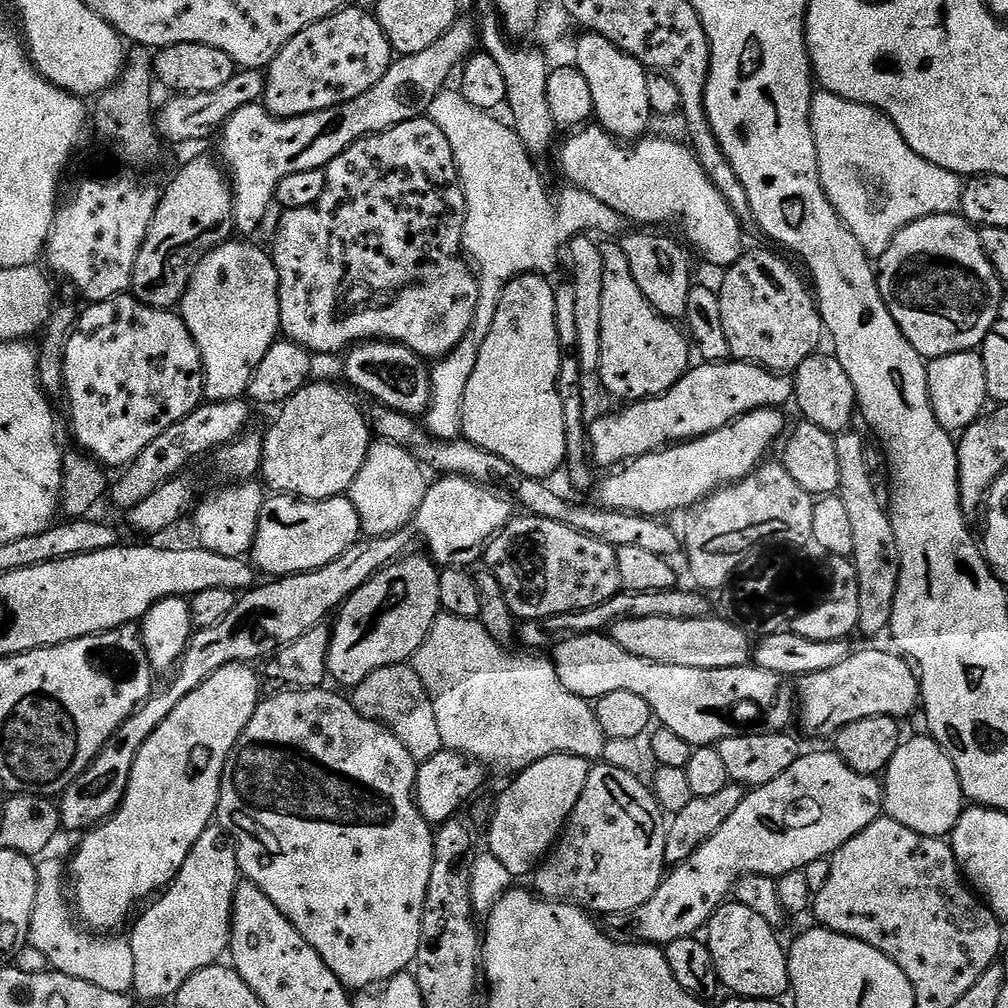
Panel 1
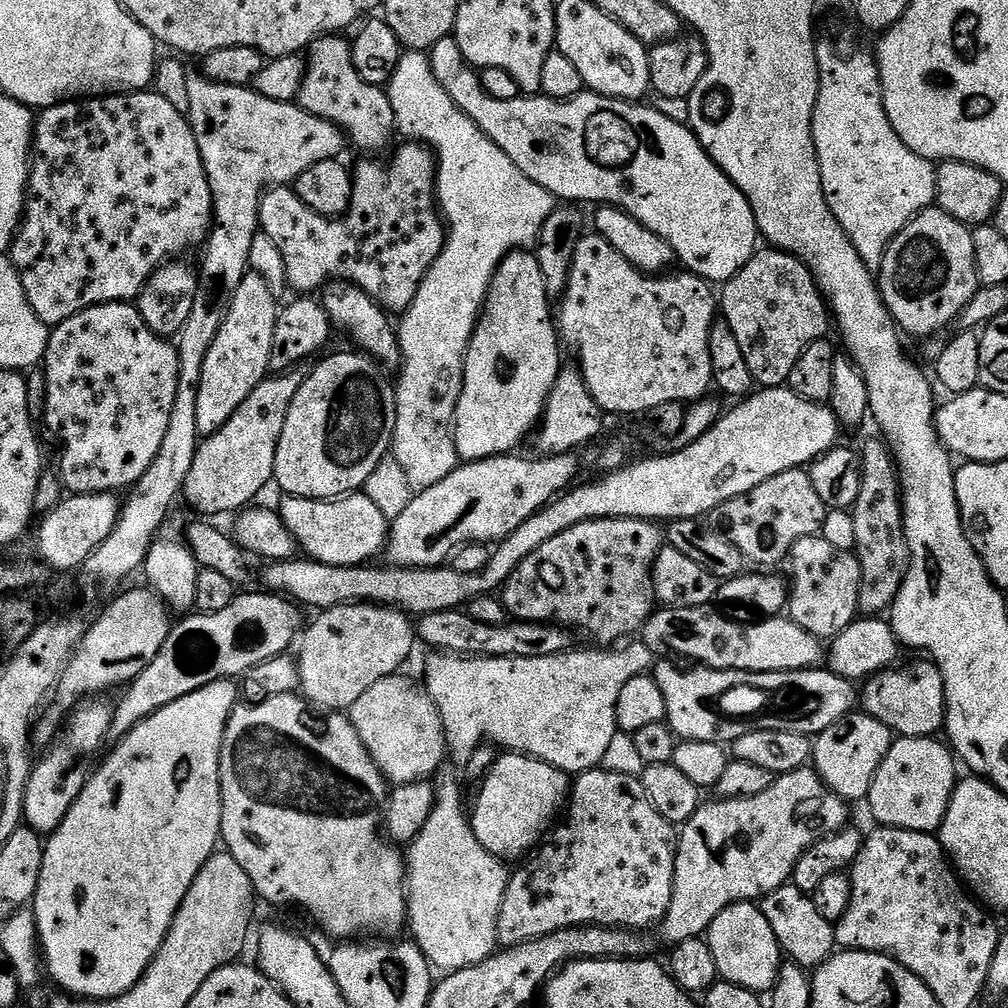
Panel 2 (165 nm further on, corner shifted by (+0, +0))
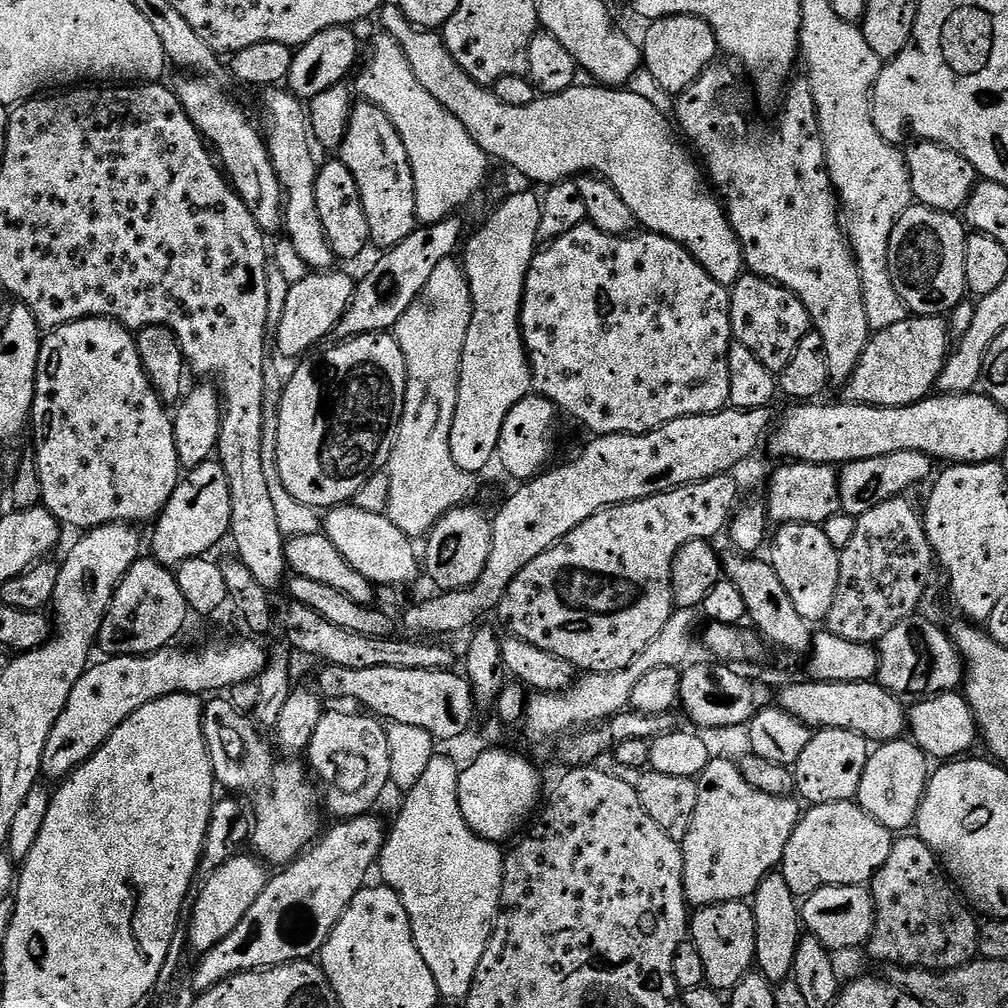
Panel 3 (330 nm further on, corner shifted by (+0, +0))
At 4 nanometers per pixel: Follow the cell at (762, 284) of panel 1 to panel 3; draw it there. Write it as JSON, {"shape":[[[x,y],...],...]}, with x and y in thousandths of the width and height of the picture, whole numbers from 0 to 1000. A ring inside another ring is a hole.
{"shape":[[[749,272],[735,273],[725,283],[724,293],[729,340],[744,343],[760,367],[771,371],[778,369],[788,347],[792,347],[792,339],[796,339],[796,335],[806,325],[806,316],[800,304],[796,304],[794,297],[784,287]]]}

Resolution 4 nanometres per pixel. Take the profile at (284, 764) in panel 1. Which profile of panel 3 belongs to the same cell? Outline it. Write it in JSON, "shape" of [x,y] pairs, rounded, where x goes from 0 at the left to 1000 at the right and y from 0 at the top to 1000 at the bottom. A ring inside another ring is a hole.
{"shape":[[[210,692],[207,694],[210,695],[205,695],[202,698],[200,724],[202,725],[202,735],[208,748],[210,763],[214,769],[214,777],[219,783],[227,782],[228,785],[235,786],[235,788],[230,787],[235,791],[243,790],[243,792],[238,792],[241,792],[248,799],[248,809],[250,811],[248,837],[249,840],[254,840],[252,842],[253,848],[267,858],[285,859],[318,828],[318,787],[315,785],[314,779],[312,777],[311,771],[308,769],[301,753],[282,752],[286,754],[274,754],[275,743],[272,741],[271,735],[267,731],[267,735],[262,731],[265,729],[259,725],[249,709],[237,706],[231,700],[229,693]]]}

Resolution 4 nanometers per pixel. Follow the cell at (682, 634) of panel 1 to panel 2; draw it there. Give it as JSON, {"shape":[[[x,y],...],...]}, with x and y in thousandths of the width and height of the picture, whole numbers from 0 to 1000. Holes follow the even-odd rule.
{"shape":[[[699,601],[696,603],[660,603],[648,606],[643,616],[639,618],[637,624],[637,638],[644,643],[648,649],[655,653],[672,653],[671,651],[680,651],[681,654],[687,655],[691,660],[700,663],[715,663],[716,665],[732,665],[733,667],[795,667],[797,663],[809,663],[818,654],[818,640],[808,629],[804,629],[800,625],[796,625],[796,621],[792,621],[788,616],[781,613],[754,613],[751,619],[733,619],[730,615],[721,615],[714,607],[709,607],[709,602]]]}

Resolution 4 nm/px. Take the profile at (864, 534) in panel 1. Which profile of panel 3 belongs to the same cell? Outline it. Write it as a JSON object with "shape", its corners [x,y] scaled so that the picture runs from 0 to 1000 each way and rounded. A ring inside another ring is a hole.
{"shape":[[[713,65],[699,69],[682,89],[670,96],[669,119],[671,115],[673,127],[675,122],[674,130],[683,134],[682,142],[688,143],[686,146],[692,155],[694,150],[693,158],[700,168],[701,178],[712,191],[722,218],[734,237],[741,269],[784,287],[794,297],[804,312],[806,325],[815,331],[815,340],[819,343],[819,360],[823,367],[822,382],[840,382],[863,336],[863,307],[855,296],[855,276],[851,276],[851,264],[837,232],[833,204],[821,172],[808,93],[801,78],[789,79],[781,84],[777,92],[778,104],[770,115],[770,124],[763,131],[745,127],[736,112],[718,103],[718,87],[725,85],[726,71]]]}

